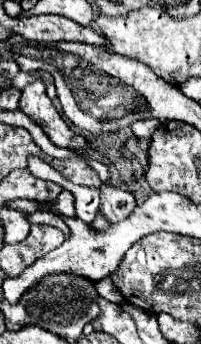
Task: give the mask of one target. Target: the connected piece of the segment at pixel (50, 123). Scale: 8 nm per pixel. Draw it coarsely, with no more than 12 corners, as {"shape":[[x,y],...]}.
{"shape":[[37,80],[20,97],[20,109],[44,129],[54,145],[88,151]]}

